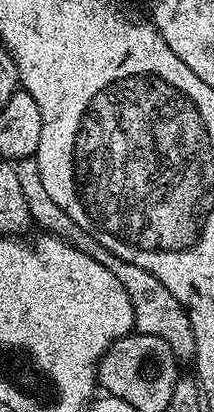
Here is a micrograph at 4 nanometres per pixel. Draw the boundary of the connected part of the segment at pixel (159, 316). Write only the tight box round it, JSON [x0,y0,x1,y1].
[16,158,196,360]

